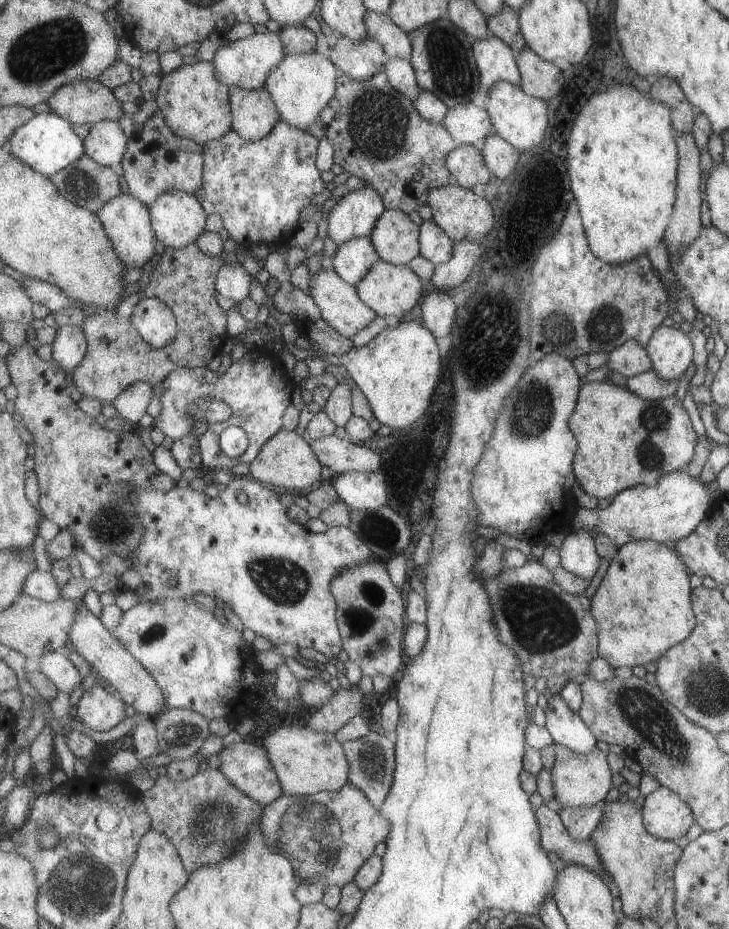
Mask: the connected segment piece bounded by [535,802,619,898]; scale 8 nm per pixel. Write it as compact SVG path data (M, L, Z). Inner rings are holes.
M543 802L535 810L535 818L538 820L539 828L542 831L544 849L555 852L562 864L580 864L592 870L607 884L612 898L619 896L617 885L611 880L610 874L601 866L598 854L590 841L590 836L585 841L573 842L561 824L558 812Z

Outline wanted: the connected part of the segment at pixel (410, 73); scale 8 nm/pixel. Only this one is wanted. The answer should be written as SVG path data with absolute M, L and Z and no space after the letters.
M401 57L389 58L383 70L388 74L391 84L413 102L422 93L414 64Z

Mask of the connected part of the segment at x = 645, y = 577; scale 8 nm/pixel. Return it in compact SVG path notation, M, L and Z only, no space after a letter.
M649 539L622 544L591 597L598 625L598 656L613 668L656 661L695 626L686 565L673 547Z

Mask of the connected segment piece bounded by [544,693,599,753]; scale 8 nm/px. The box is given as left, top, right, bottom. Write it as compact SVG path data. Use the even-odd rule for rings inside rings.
M559 693L546 700L544 727L555 743L574 753L586 753L599 745L577 712L572 711Z

